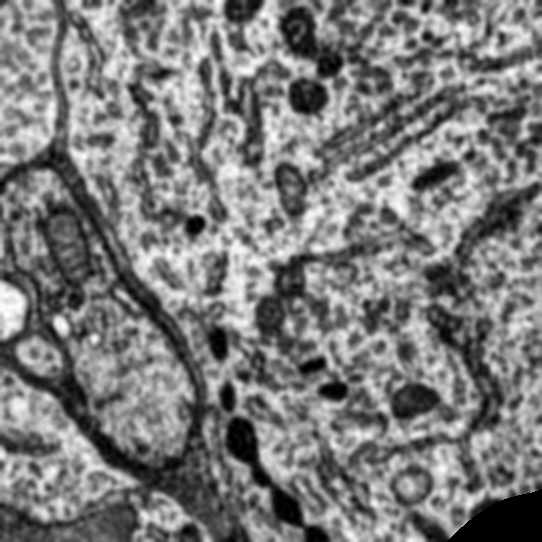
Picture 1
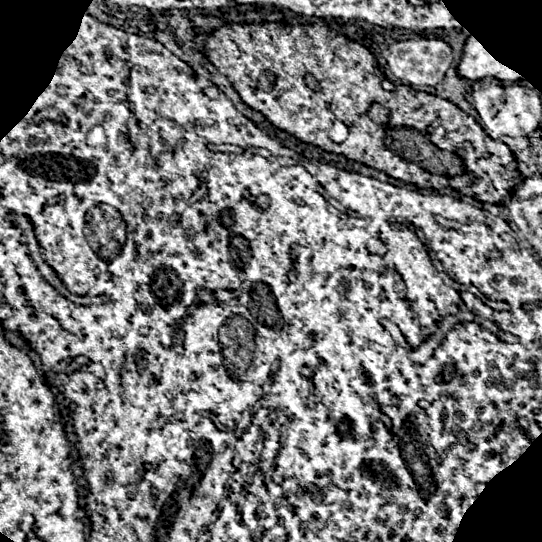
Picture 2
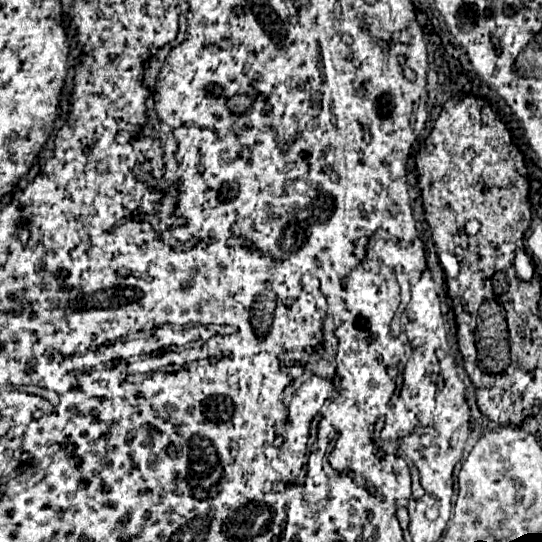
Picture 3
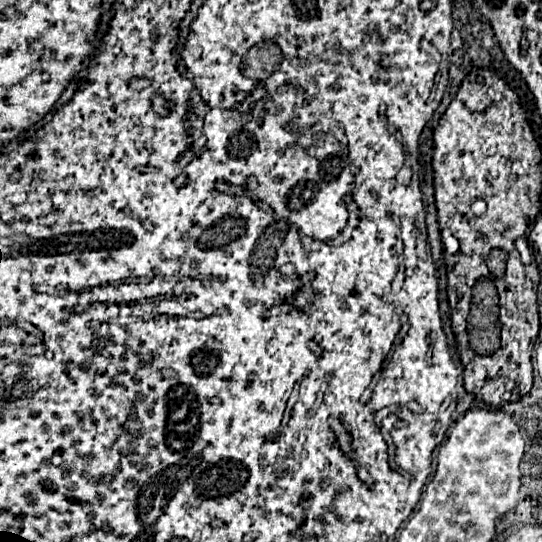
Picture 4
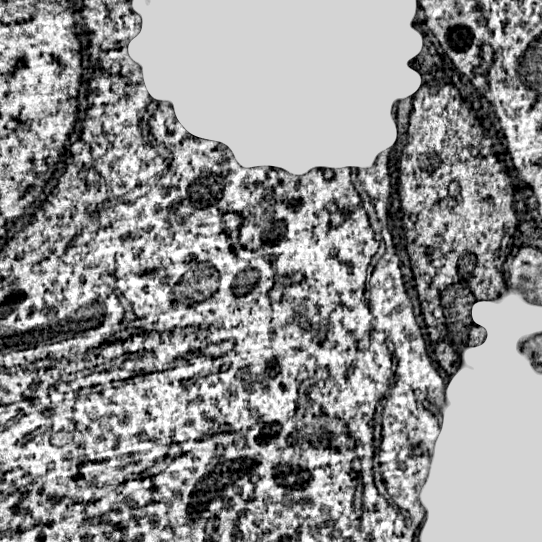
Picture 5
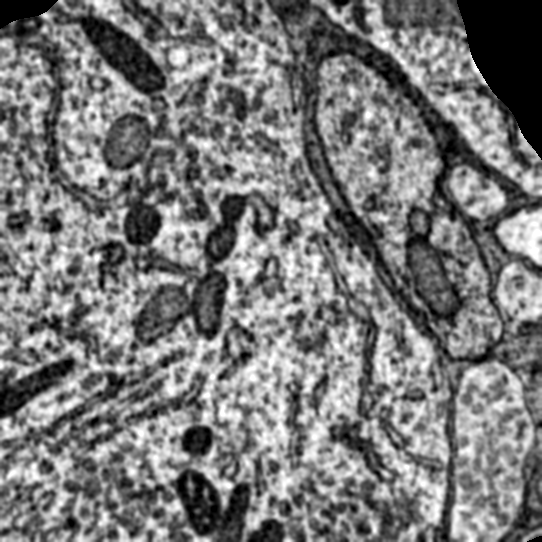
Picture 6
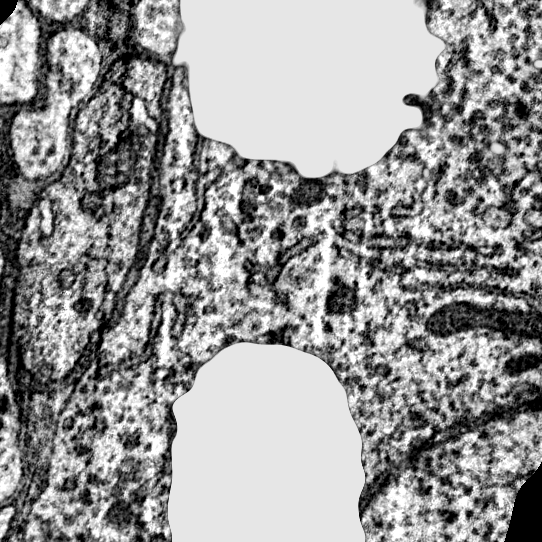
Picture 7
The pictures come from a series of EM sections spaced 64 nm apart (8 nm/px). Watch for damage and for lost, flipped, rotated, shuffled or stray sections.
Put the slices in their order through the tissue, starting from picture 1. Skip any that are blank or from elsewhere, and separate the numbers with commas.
1, 3, 4, 6, 2, 5, 7

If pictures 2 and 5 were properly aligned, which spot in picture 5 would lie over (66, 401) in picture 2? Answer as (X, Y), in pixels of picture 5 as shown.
(51, 180)

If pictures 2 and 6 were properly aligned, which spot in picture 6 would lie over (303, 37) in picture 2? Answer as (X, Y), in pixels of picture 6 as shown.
(402, 105)

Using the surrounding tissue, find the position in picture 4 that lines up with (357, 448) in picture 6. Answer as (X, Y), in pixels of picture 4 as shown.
(347, 432)

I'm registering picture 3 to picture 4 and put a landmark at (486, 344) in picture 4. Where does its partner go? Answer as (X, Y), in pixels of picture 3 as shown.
(496, 359)

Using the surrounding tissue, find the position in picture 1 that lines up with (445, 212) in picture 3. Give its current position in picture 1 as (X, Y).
(152, 356)

